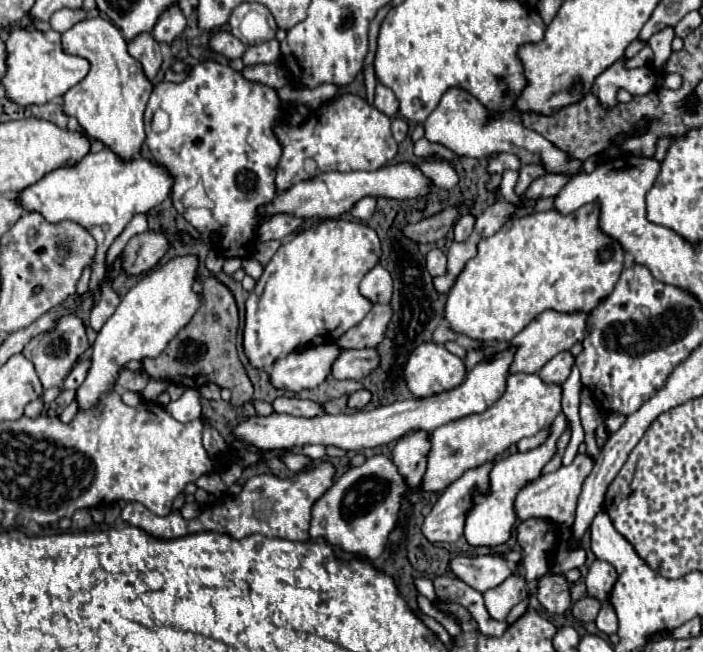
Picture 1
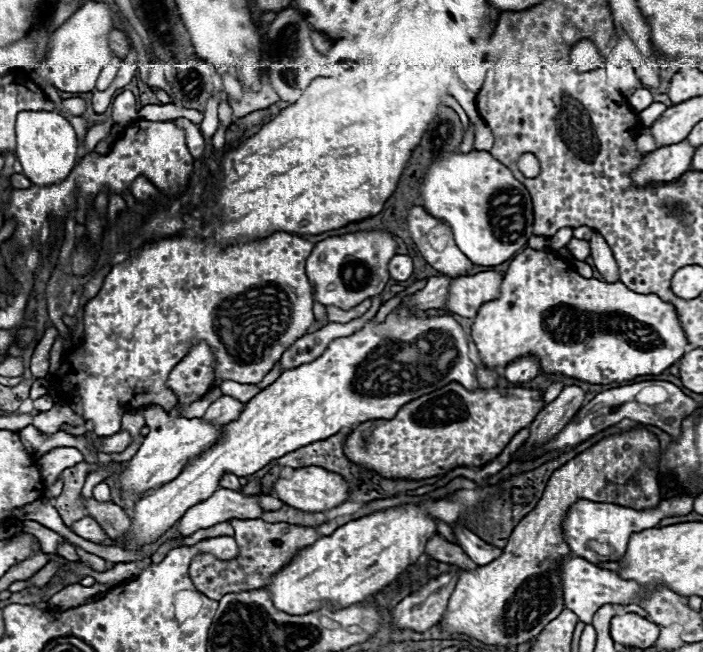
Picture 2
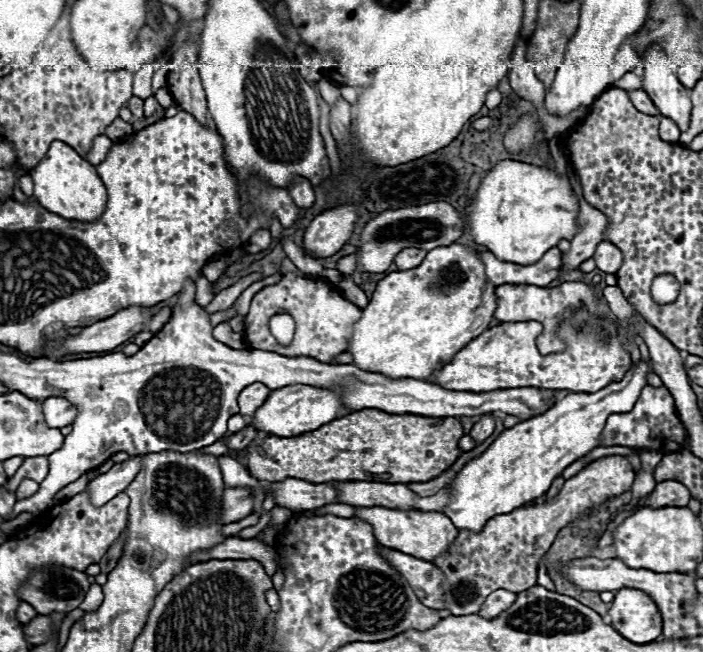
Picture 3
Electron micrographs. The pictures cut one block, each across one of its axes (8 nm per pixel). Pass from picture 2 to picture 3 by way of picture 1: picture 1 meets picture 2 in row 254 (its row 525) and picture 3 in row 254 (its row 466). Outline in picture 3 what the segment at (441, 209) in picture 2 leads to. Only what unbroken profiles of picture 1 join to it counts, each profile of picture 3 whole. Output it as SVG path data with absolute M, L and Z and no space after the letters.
M516 160L496 162L482 178L466 204L466 224L472 240L490 250L502 262L532 264L540 260L560 238L576 234L578 198L570 182L554 170Z

